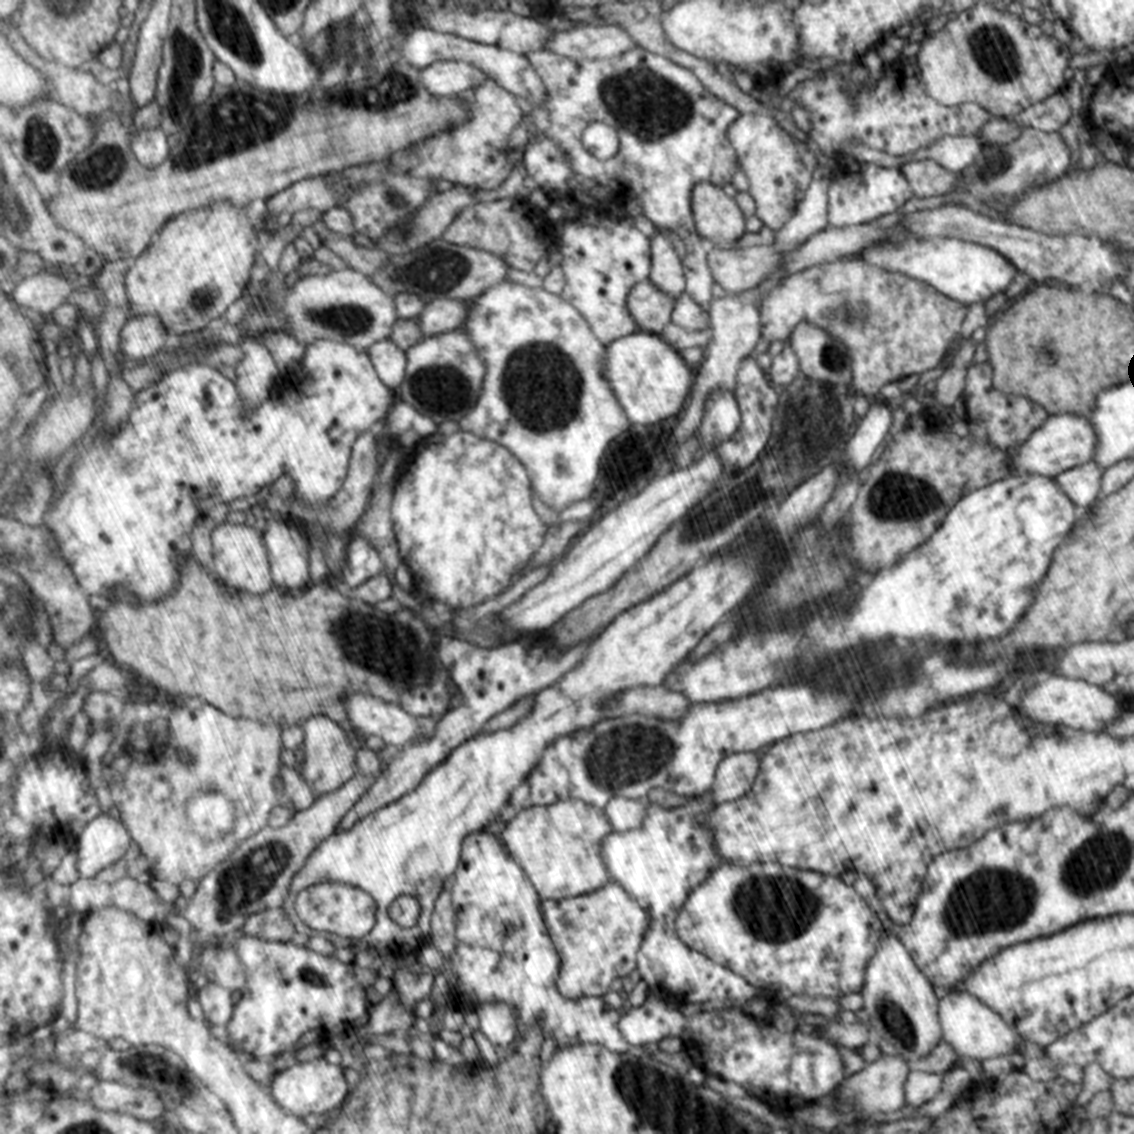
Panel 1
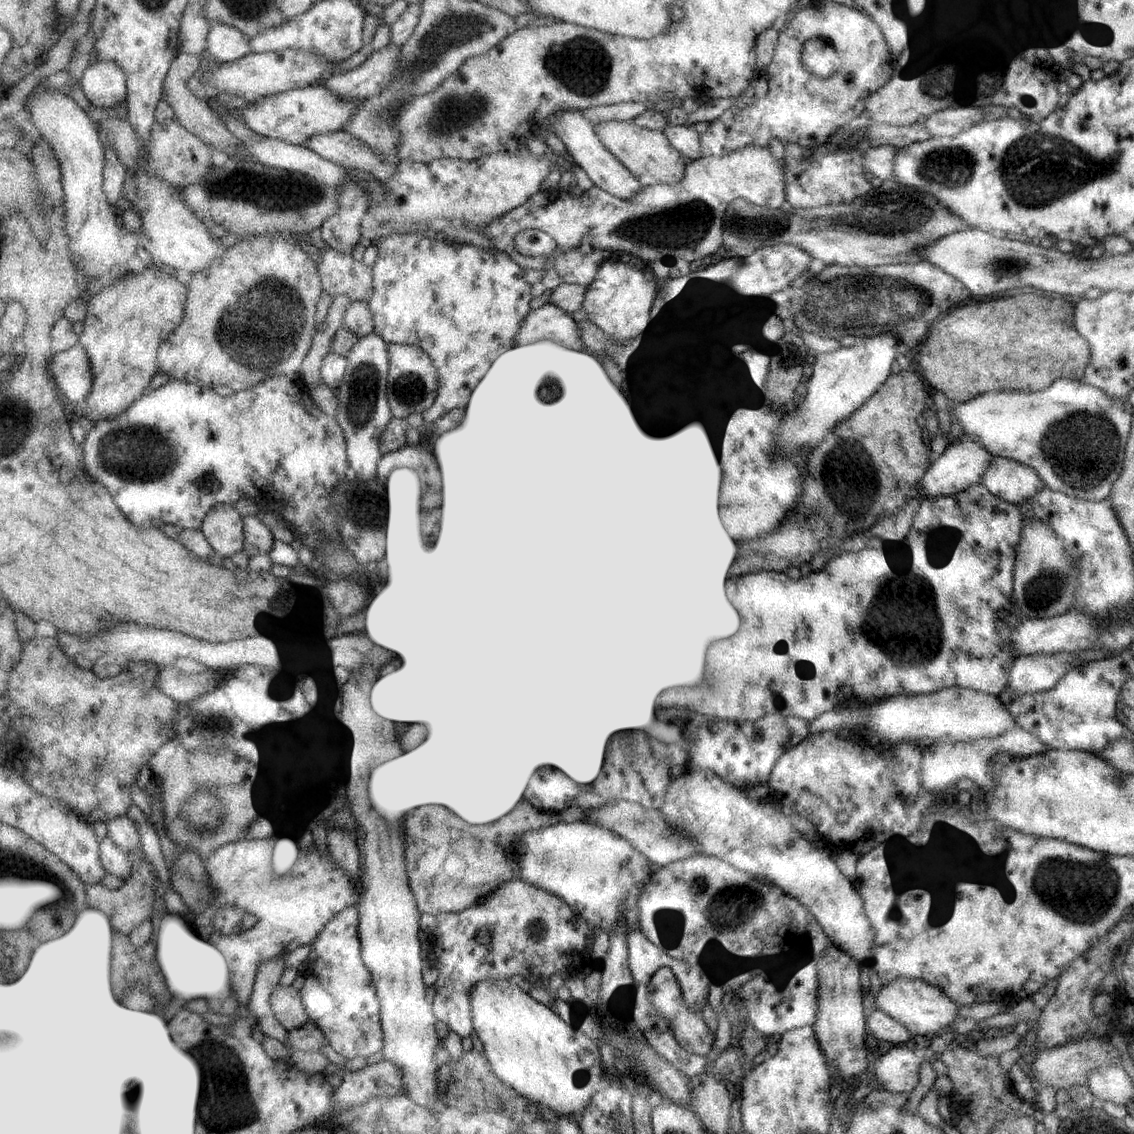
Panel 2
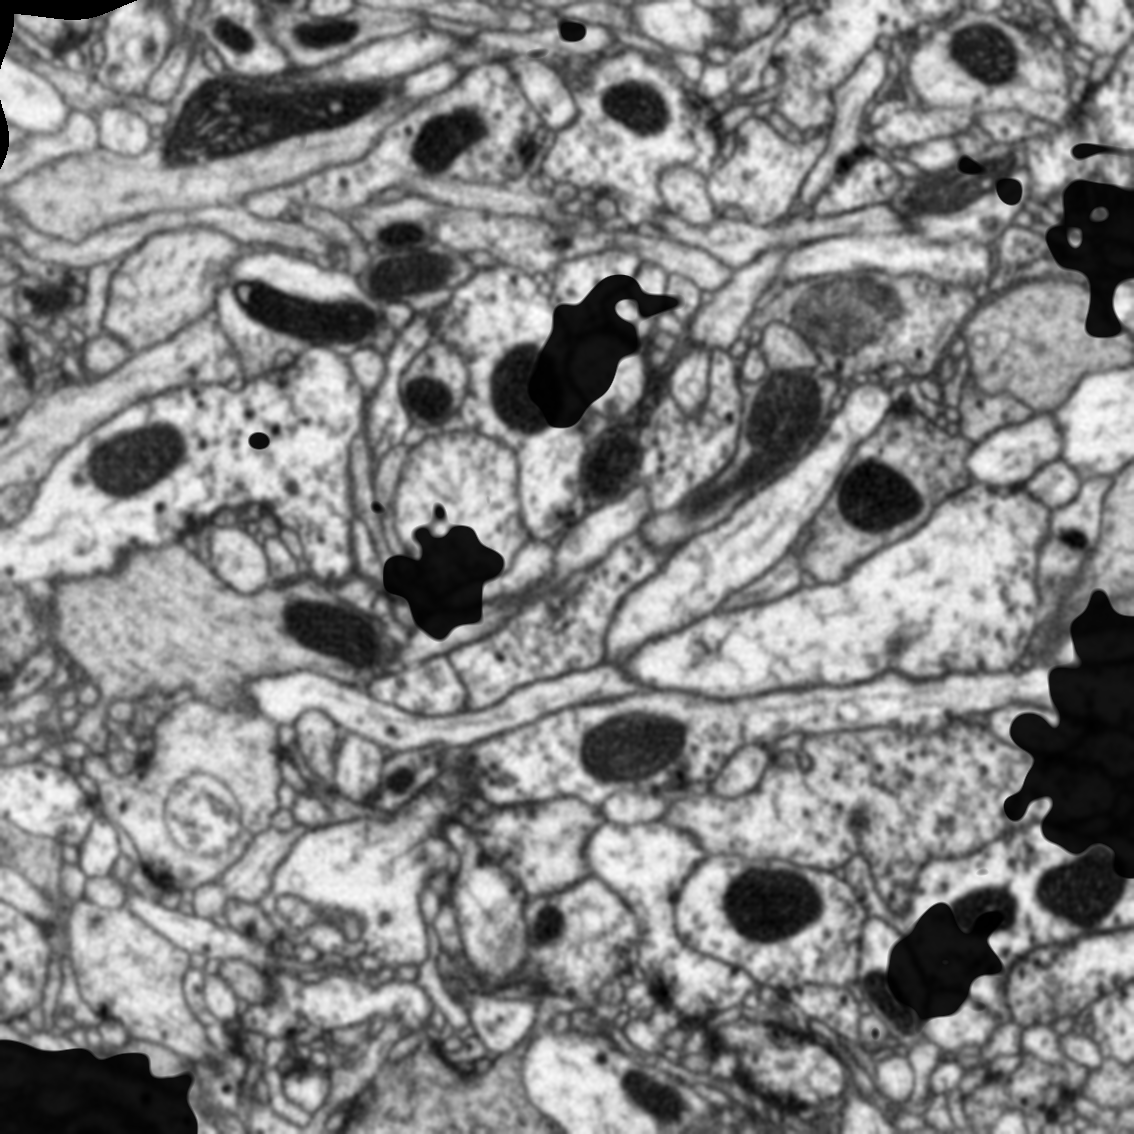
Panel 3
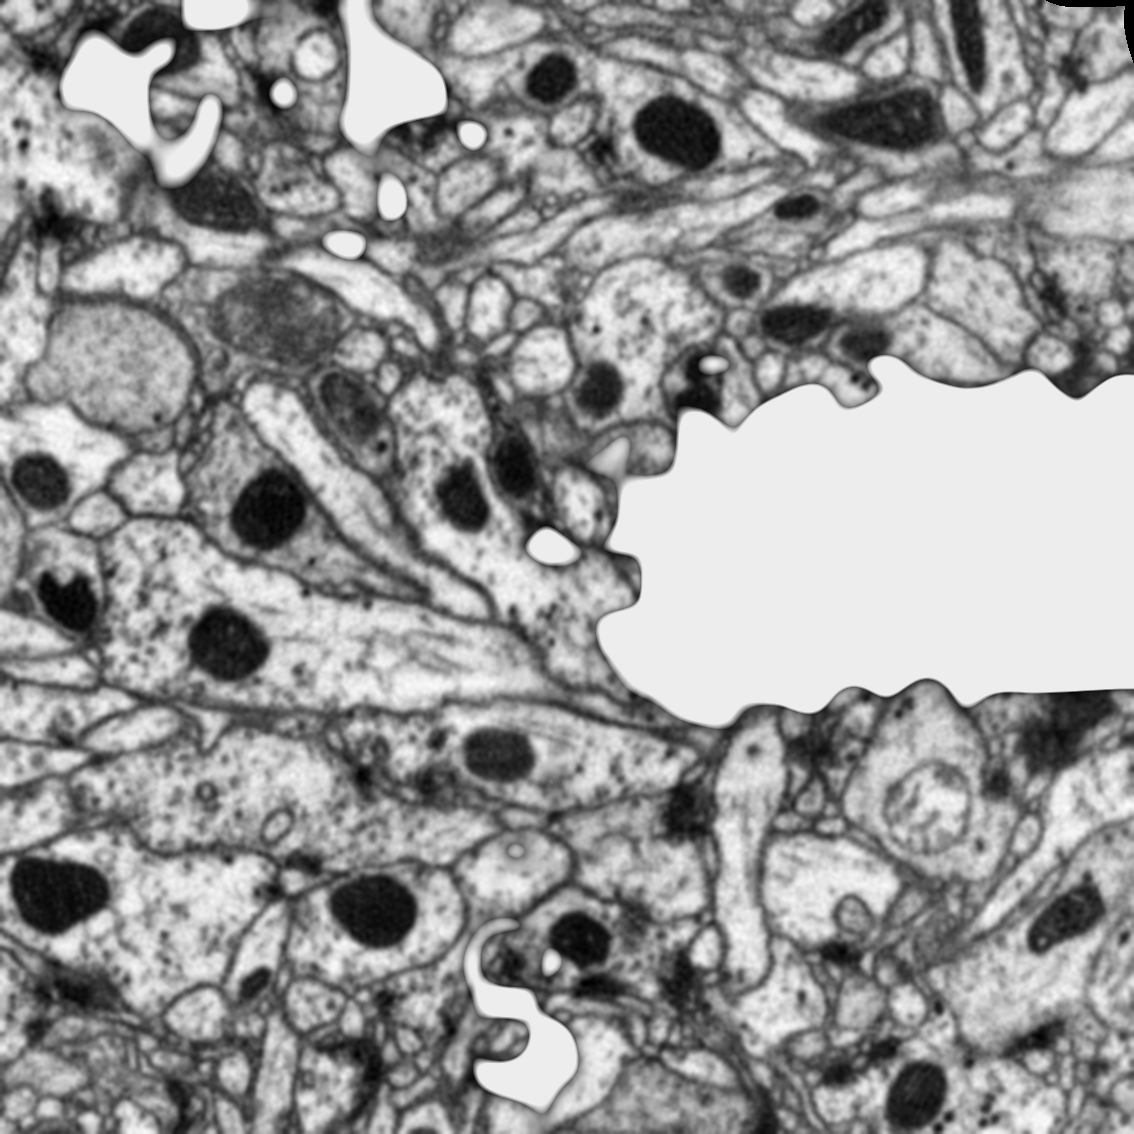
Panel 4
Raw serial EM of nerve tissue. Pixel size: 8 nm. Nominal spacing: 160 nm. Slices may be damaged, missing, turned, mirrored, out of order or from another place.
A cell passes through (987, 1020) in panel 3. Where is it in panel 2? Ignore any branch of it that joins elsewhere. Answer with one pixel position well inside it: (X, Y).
(923, 1007)

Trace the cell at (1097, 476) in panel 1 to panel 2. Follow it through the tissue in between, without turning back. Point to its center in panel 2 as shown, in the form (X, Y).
(1009, 481)

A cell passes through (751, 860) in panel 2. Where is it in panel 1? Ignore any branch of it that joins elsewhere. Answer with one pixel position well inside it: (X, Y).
(902, 1007)

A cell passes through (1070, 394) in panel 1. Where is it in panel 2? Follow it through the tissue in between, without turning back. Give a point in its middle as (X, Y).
(1021, 342)

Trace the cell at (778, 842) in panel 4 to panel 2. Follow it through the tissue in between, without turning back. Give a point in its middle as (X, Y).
(299, 892)

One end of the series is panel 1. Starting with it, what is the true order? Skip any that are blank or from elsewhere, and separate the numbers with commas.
1, 3, 4, 2

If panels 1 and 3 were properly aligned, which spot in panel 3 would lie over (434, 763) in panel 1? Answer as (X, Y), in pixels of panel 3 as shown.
(431, 761)

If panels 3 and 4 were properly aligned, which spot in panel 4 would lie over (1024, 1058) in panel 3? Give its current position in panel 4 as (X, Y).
(116, 1052)

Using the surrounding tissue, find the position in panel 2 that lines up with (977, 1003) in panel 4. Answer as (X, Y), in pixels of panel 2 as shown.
(155, 996)

